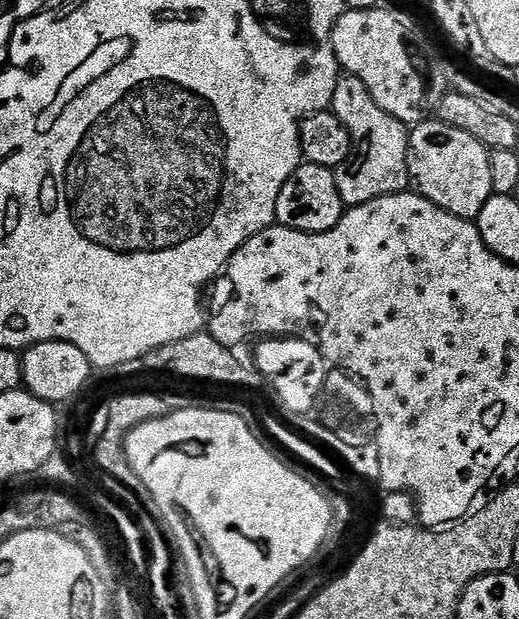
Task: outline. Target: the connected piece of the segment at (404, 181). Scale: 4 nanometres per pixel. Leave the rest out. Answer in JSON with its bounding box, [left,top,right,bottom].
[329,74,410,208]

